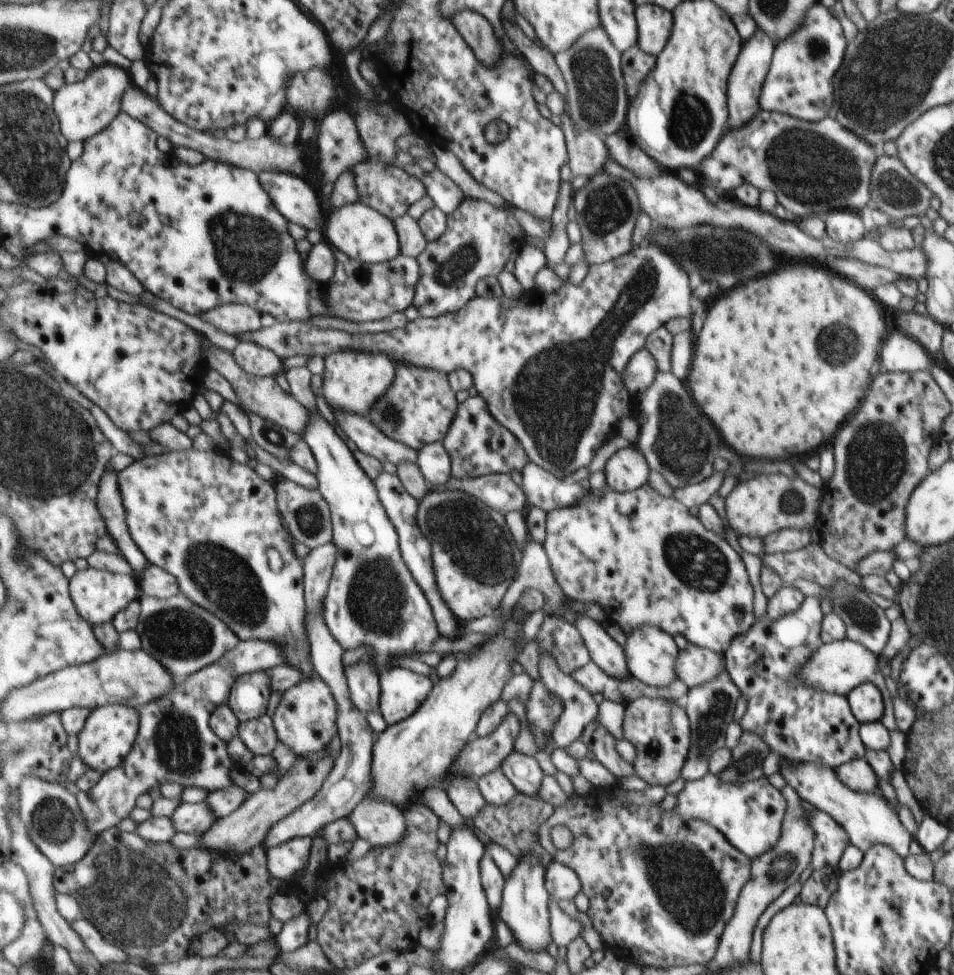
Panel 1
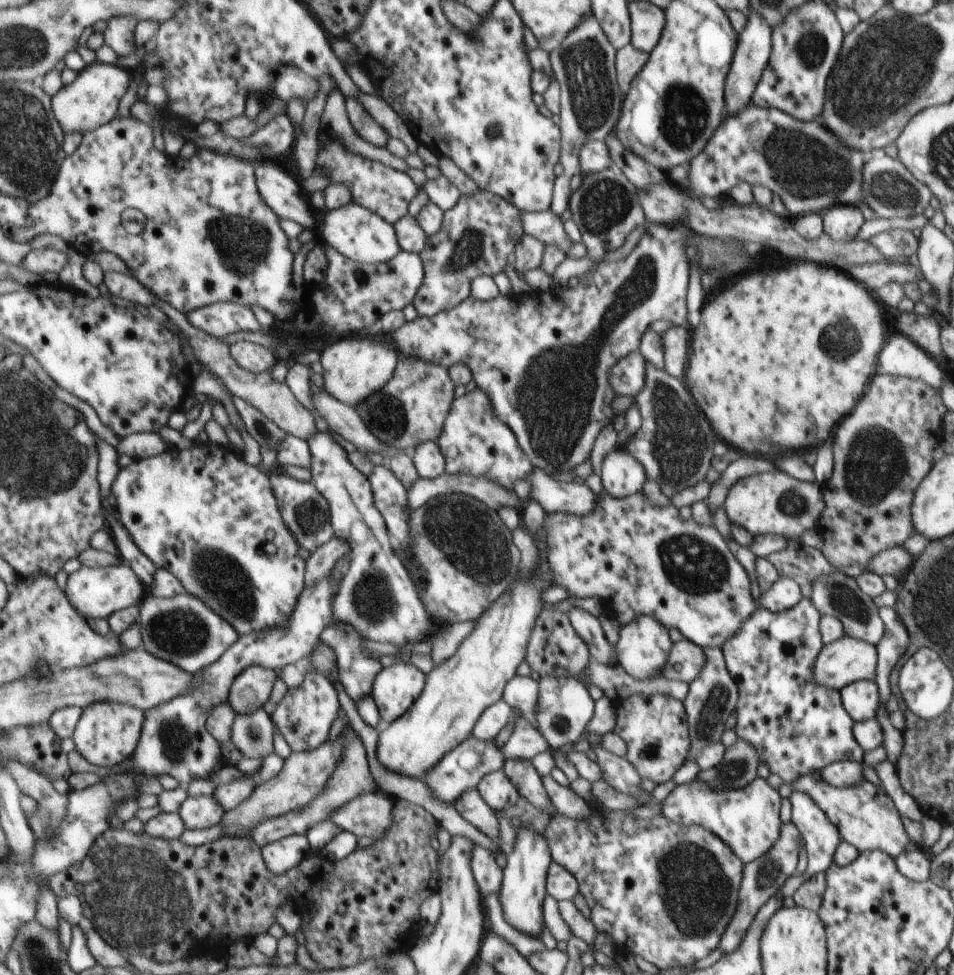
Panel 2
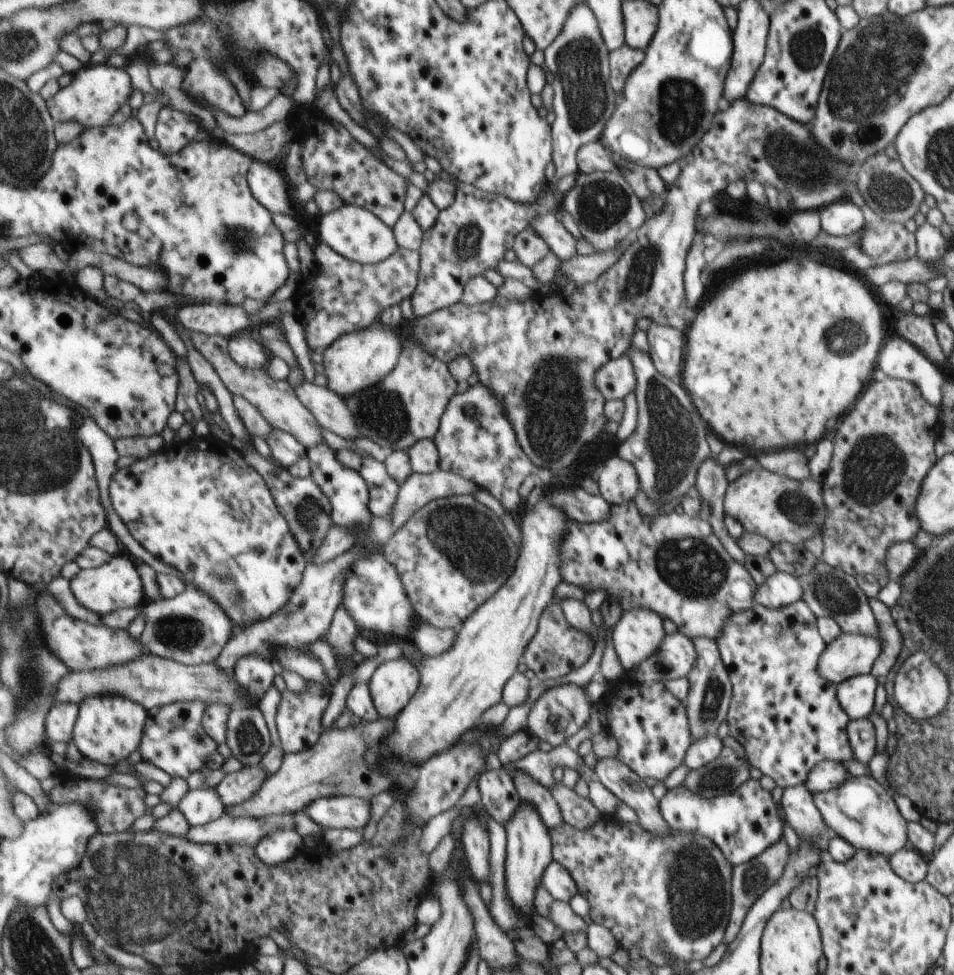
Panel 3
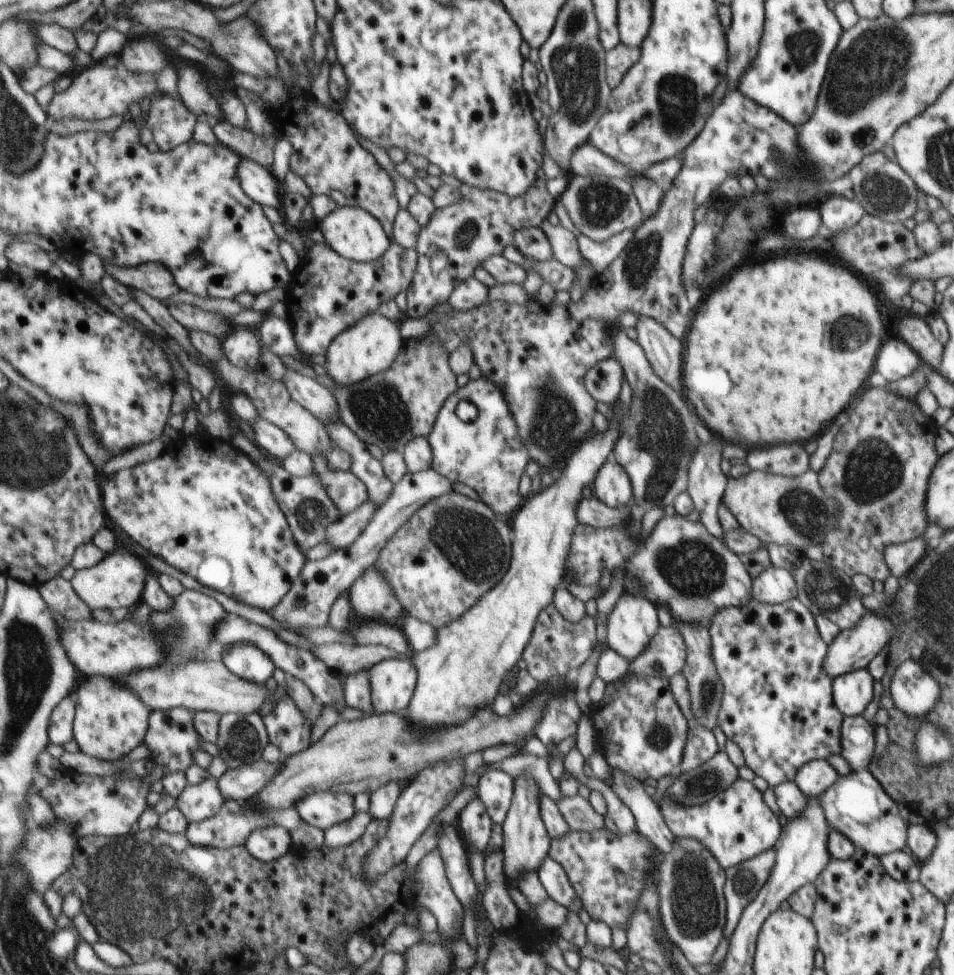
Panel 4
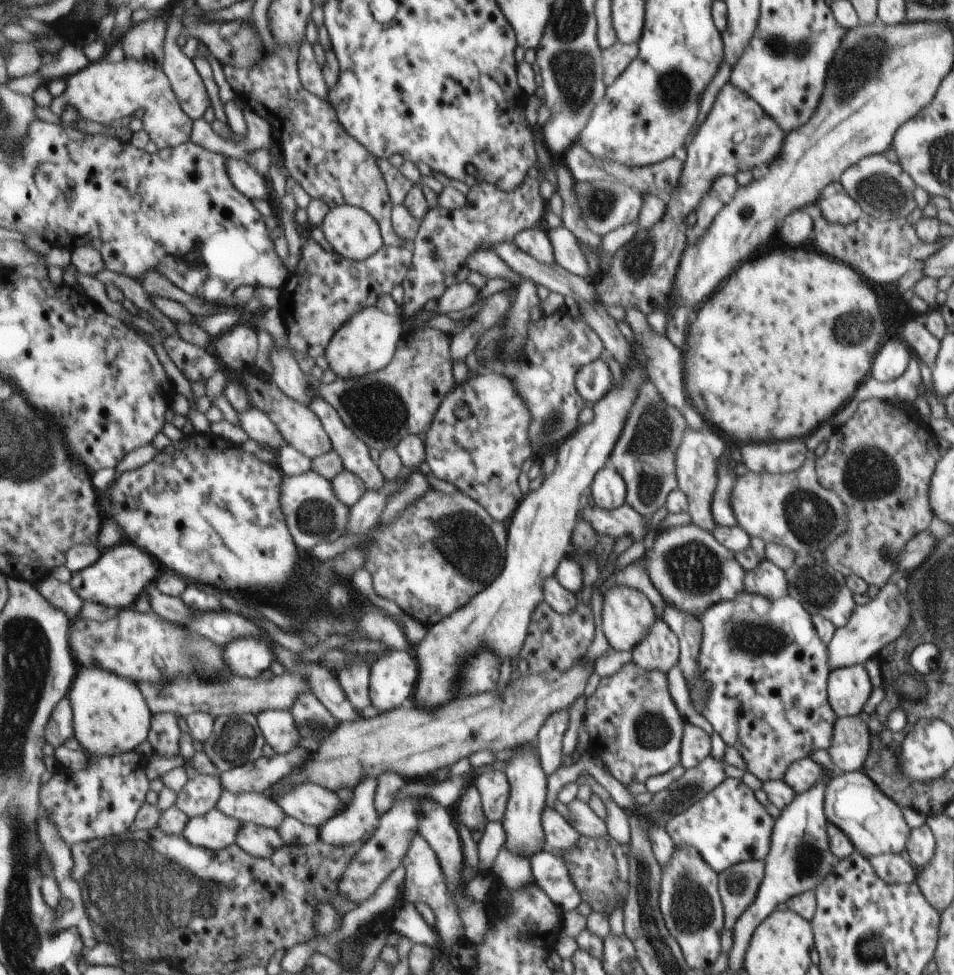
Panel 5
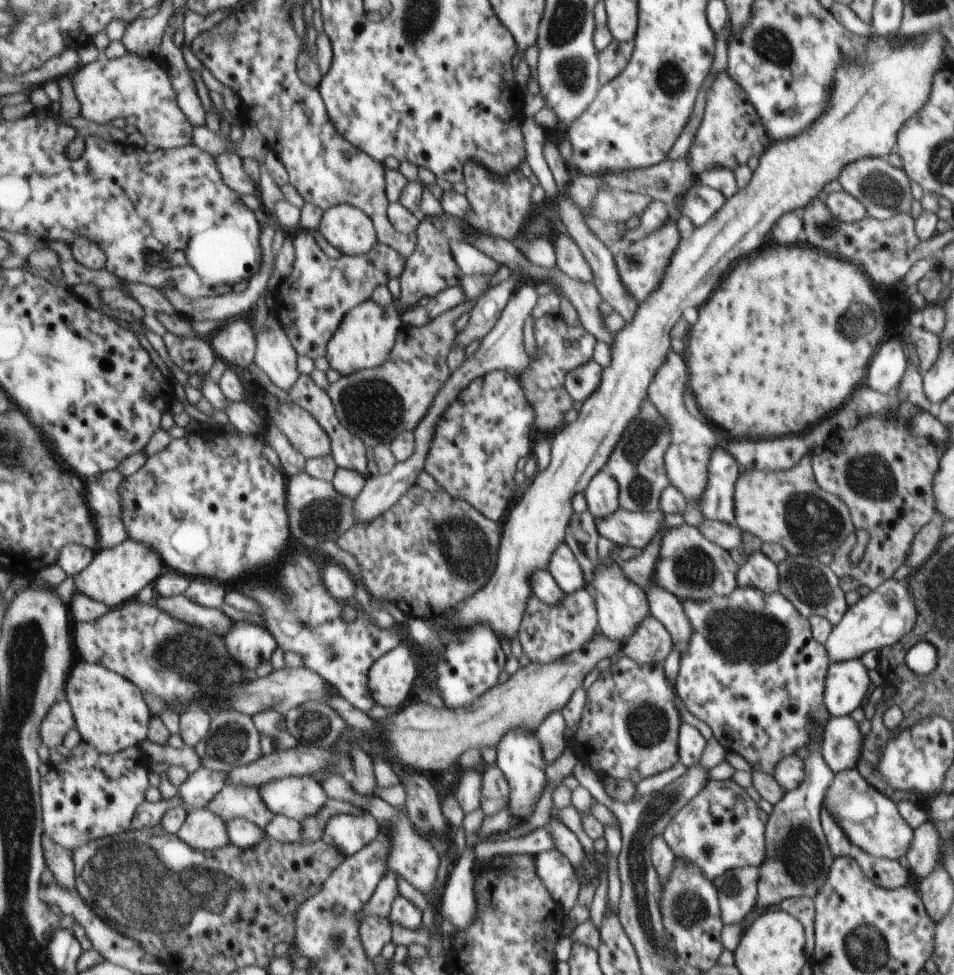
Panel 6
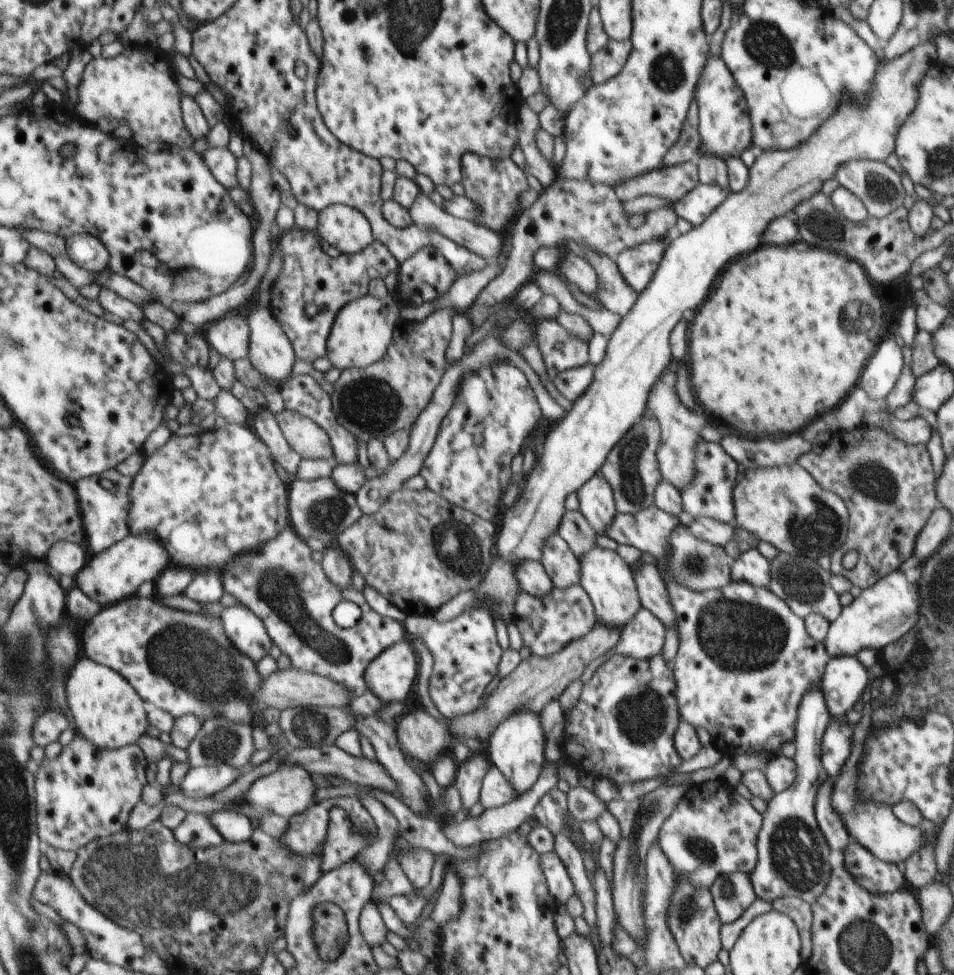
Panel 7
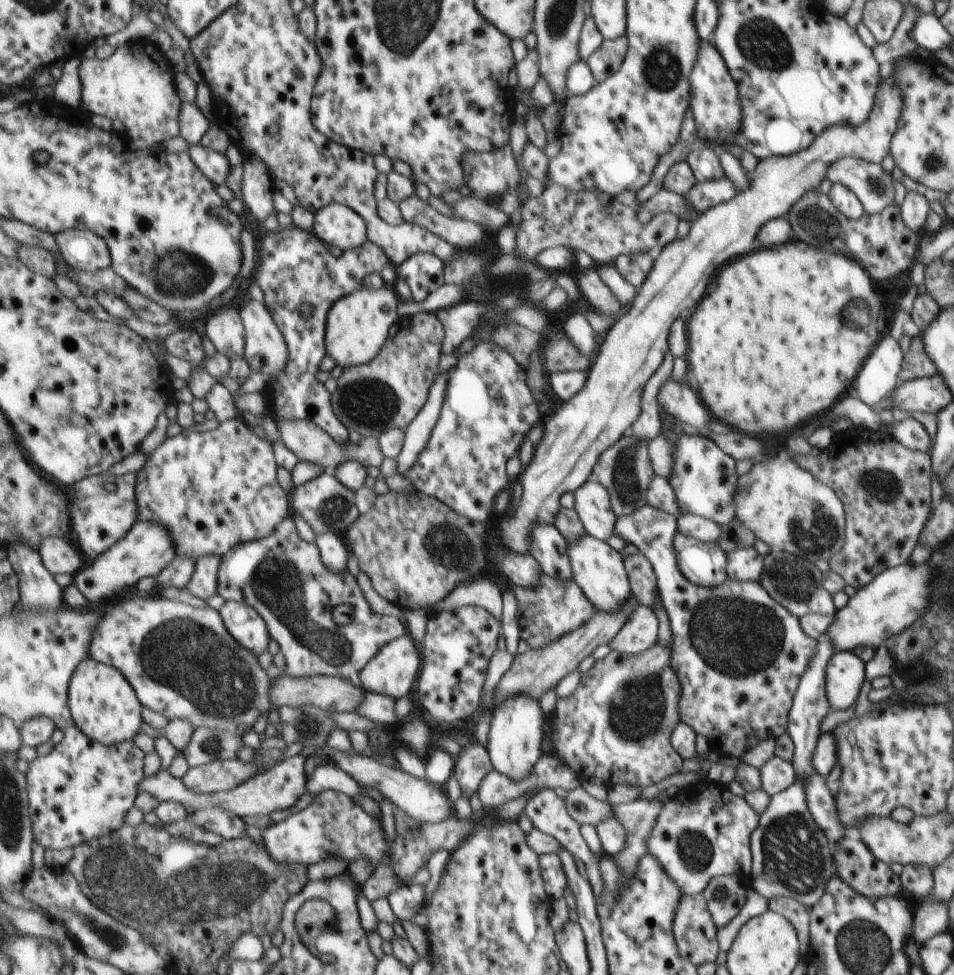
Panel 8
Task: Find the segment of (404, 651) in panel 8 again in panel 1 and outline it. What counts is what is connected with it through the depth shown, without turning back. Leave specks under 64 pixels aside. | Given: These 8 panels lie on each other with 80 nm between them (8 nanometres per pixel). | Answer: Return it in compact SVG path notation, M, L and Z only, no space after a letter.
M395 667L381 674L380 711L388 726L412 717L432 693L431 678Z

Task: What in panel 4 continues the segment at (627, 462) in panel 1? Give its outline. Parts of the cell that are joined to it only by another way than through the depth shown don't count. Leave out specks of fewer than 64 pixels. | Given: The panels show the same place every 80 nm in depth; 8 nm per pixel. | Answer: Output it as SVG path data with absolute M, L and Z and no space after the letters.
M609 459L598 472L593 484L593 494L611 508L625 507L633 497L633 484L619 463Z

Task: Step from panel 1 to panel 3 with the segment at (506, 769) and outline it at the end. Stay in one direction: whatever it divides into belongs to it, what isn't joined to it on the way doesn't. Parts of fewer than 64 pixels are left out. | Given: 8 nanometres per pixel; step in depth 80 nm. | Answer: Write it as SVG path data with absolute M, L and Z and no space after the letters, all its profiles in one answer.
M521 769L513 771L511 776L522 800L534 805L549 828L563 826L564 816L551 790Z

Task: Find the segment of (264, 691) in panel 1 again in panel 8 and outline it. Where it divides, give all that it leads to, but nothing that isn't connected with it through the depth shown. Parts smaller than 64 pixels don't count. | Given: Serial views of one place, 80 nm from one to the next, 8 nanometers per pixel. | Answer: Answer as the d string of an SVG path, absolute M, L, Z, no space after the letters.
M227 600L219 612L227 630L237 642L243 642L247 650L255 650L257 656L267 652L272 636L266 620L254 606L237 600Z

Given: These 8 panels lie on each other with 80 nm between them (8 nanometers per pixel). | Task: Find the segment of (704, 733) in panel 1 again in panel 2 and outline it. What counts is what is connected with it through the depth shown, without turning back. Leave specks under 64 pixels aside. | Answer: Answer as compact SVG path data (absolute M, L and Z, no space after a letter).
M713 647L702 648L702 650L706 655L706 665L702 666L698 677L688 684L687 694L682 700L682 705L686 709L686 721L689 723L690 748L689 756L672 778L676 785L691 782L698 776L700 768L695 763L696 756L706 746L720 742L725 720L733 712L738 699L738 688L727 672L721 650Z

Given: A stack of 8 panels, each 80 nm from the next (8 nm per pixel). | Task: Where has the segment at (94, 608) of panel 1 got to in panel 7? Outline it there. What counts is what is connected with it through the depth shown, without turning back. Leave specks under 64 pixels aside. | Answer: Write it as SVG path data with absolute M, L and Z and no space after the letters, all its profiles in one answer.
M129 535L110 549L93 556L89 564L75 577L75 586L103 607L110 607L137 594L145 582L156 582L172 565L170 554L153 535Z

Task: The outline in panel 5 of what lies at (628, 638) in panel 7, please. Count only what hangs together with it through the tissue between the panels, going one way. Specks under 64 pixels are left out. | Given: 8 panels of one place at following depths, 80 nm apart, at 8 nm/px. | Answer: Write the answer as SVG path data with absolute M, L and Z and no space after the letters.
M655 619L648 633L631 650L632 662L649 672L659 670L667 672L679 662L679 638L667 626L666 622Z

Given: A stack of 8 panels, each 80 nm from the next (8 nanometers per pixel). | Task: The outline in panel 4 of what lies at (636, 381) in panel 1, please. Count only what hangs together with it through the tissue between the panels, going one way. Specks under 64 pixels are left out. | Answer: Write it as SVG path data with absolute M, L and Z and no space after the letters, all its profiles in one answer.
M611 356L591 368L586 374L587 390L599 403L611 405L618 400L623 379L626 381L621 363Z

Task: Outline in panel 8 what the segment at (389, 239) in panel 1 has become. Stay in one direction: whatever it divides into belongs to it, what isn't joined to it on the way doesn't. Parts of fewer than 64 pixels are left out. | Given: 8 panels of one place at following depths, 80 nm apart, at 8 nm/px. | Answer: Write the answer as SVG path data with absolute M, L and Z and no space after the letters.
M341 203L327 205L316 212L313 232L343 252L358 249L370 240L366 220Z

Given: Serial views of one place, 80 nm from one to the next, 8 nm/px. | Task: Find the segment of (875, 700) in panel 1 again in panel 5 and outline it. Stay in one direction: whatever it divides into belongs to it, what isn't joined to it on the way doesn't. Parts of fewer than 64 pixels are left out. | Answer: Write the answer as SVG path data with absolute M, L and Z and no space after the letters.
M863 665L830 671L827 699L838 717L853 716L861 712L871 694L871 685Z

